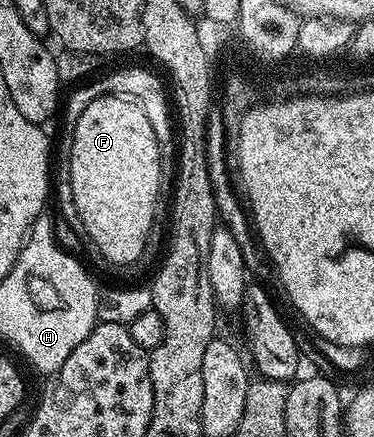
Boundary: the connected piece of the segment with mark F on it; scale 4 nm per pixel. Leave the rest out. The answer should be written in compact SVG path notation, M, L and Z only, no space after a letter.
M101 94L74 124L74 144L70 148L70 188L74 188L74 208L79 225L84 225L88 238L101 259L116 266L128 266L144 254L148 233L154 230L155 208L161 201L159 192L158 131L150 128L143 109L133 99L115 94Z

